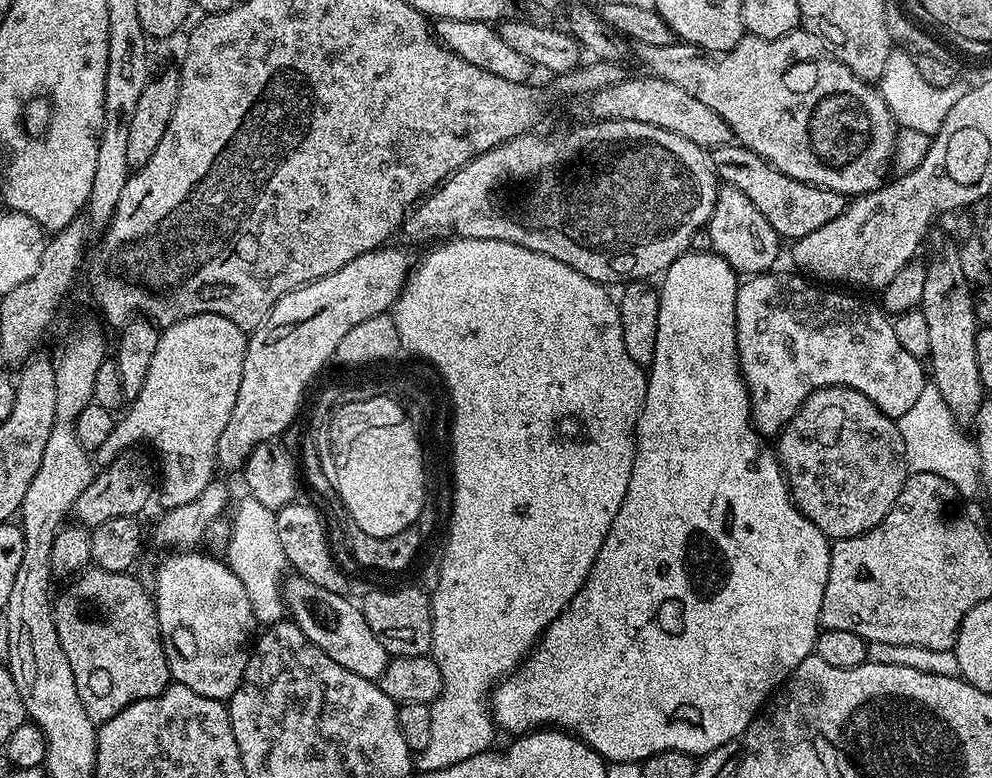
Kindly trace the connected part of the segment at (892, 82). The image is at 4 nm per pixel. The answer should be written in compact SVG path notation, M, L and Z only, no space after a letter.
M894 50L886 60L886 67L878 81L878 91L887 102L893 120L900 128L917 130L933 136L941 128L951 106L958 102L965 89L958 82L948 87L930 86L920 76L913 57L909 53Z

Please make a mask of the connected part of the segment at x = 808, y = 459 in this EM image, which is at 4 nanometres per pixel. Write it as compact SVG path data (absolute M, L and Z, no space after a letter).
M853 388L811 392L774 447L796 509L832 542L878 526L910 475L897 421Z

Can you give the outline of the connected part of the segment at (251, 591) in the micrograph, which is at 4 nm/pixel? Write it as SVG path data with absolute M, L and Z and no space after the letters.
M244 498L244 501L237 506L236 513L230 516L226 547L228 547L227 566L230 570L234 570L234 574L238 574L238 582L246 586L246 598L250 598L250 610L257 621L261 625L268 626L277 618L283 617L286 605L282 585L286 579L289 562L282 550L282 542L278 538L276 512L262 506L262 502Z

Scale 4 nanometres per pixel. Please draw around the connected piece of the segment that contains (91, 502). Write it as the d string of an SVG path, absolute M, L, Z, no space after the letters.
M125 449L111 464L105 465L93 477L90 486L79 495L72 511L73 519L81 527L94 529L112 518L141 515L141 511L147 506L151 496L153 499L156 488L156 477L154 478L155 465L151 464L149 458L141 449Z

